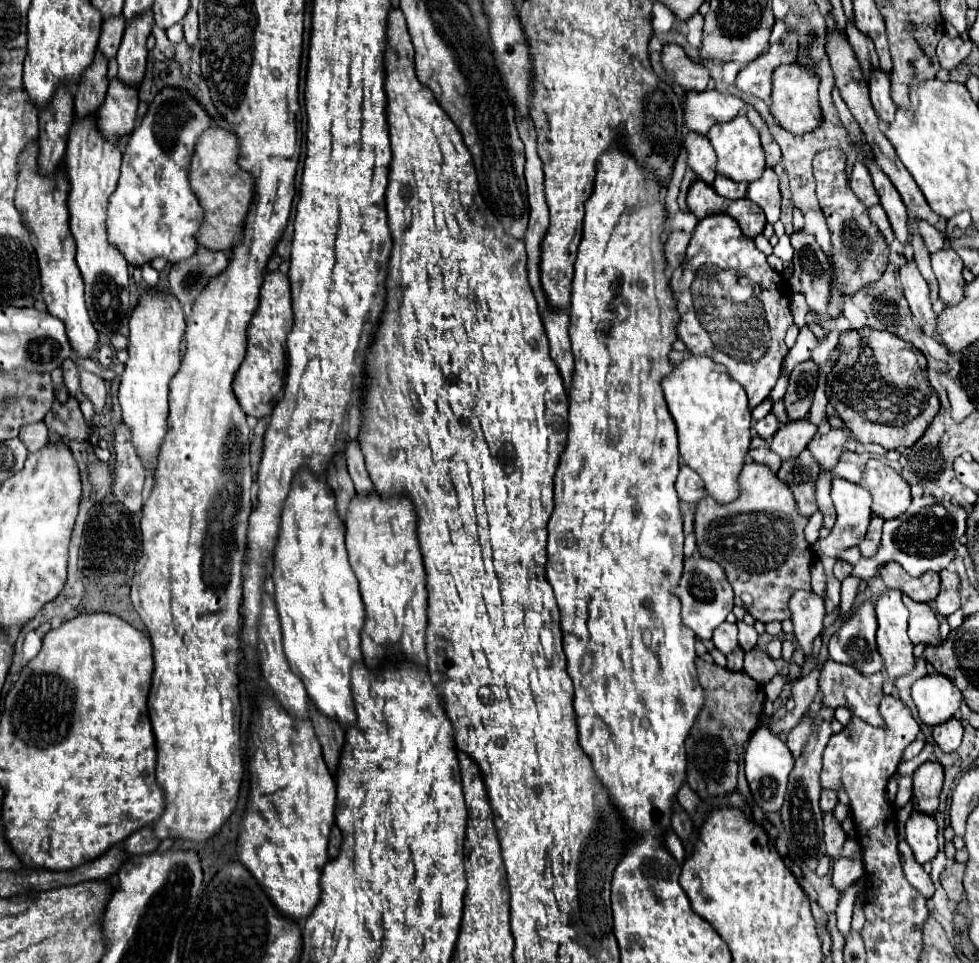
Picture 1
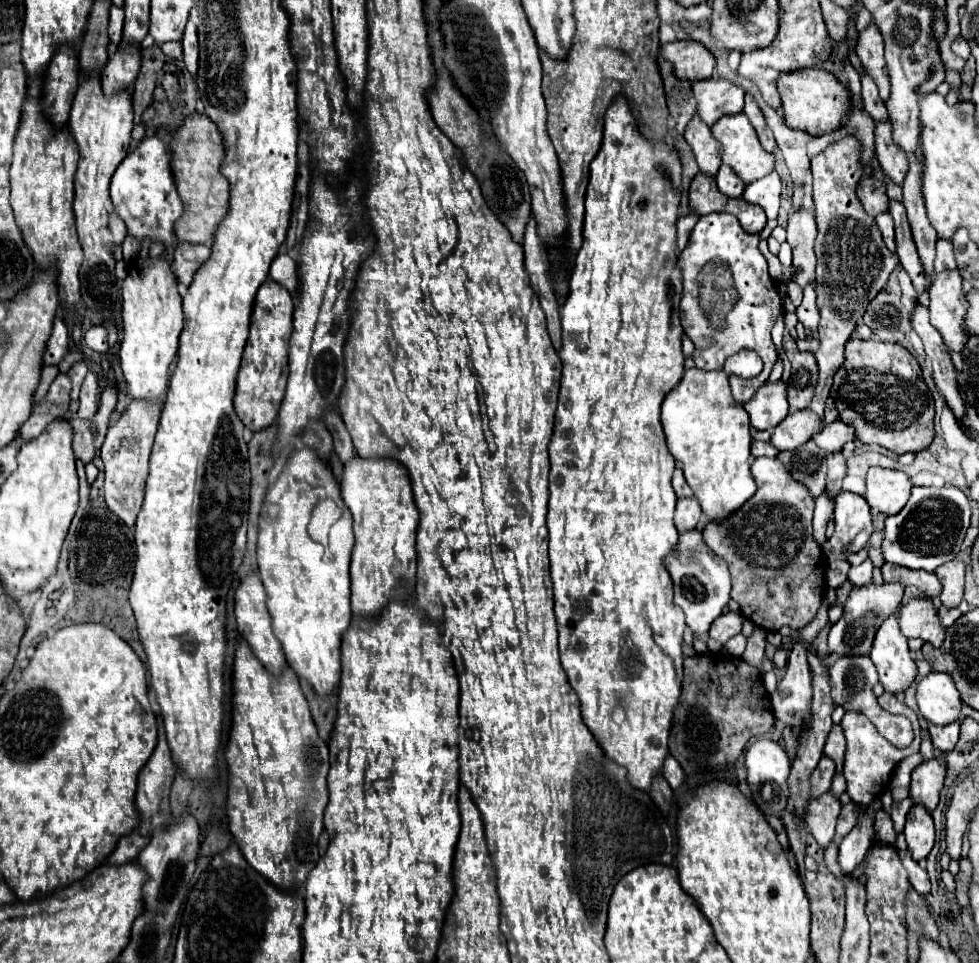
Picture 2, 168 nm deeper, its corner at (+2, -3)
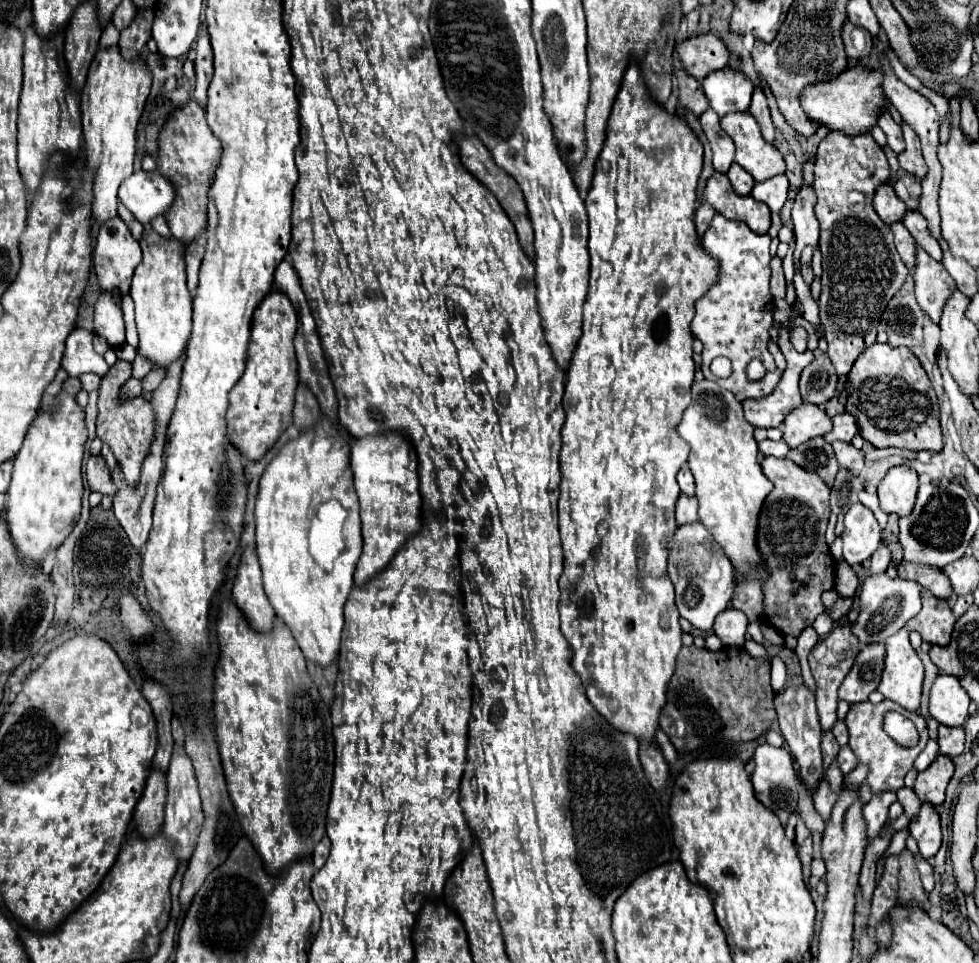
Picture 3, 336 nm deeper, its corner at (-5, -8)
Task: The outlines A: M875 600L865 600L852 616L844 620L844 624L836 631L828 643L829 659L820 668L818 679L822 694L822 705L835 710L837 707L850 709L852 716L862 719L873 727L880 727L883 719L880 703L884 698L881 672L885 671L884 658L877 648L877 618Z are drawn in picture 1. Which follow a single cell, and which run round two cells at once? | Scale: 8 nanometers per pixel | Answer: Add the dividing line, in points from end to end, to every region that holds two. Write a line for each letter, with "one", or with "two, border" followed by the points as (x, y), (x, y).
A: two, border (829, 659), (849, 664), (865, 675), (880, 673)

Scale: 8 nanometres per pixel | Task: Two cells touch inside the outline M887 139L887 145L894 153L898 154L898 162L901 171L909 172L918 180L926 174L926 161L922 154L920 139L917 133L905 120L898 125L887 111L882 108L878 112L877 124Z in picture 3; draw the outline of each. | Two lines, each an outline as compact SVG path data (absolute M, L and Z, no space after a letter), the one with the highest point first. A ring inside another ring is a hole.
M882 108L882 111L878 112L876 126L879 126L883 130L883 133L887 136L887 145L894 153L898 154L905 150L905 141L901 126L891 118L886 108Z
M905 120L900 123L900 126L905 141L905 150L898 153L900 169L911 173L911 175L920 180L926 174L926 161L924 161L922 154L920 139L918 139L917 133Z

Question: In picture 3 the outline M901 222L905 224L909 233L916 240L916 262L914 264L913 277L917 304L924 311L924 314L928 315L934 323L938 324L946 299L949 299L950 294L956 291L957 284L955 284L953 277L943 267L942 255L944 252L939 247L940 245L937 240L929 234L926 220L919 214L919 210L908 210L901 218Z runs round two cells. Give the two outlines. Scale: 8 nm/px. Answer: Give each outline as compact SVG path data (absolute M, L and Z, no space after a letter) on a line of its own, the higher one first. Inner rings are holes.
M908 210L901 218L907 230L916 240L916 244L921 245L933 259L942 262L943 251L934 237L931 237L926 227L926 220L919 214L919 210Z
M916 244L915 250L913 277L917 304L938 324L946 299L956 291L957 284L942 262L933 259L919 244Z

